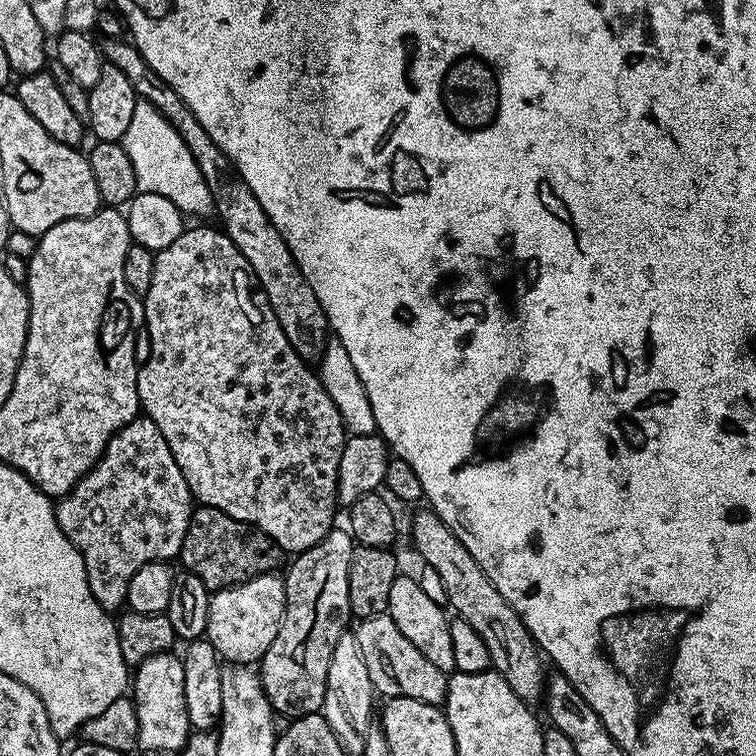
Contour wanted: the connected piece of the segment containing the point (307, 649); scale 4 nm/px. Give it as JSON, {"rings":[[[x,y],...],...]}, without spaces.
{"rings":[[[335,527],[315,546],[299,553],[286,571],[287,609],[283,624],[258,666],[263,690],[273,711],[295,718],[315,715],[323,709],[330,655],[352,618],[349,568],[355,547],[351,533],[343,527]]]}

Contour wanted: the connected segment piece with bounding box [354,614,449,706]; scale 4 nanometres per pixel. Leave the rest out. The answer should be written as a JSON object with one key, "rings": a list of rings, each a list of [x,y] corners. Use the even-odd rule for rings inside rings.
{"rings":[[[371,616],[360,620],[357,625],[354,634],[358,638],[358,647],[362,649],[362,658],[366,662],[367,672],[370,673],[373,689],[379,695],[381,692],[384,698],[405,696],[418,698],[418,702],[443,705],[448,693],[449,673],[438,670],[421,651],[416,650],[414,644],[399,632],[391,616]]]}

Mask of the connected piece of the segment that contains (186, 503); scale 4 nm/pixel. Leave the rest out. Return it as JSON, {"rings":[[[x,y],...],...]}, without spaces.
{"rings":[[[140,414],[113,434],[97,464],[65,496],[59,497],[55,510],[56,521],[62,530],[62,534],[66,534],[66,538],[70,538],[72,545],[82,554],[82,562],[86,566],[86,578],[90,582],[90,594],[94,594],[94,598],[103,606],[105,611],[112,614],[115,613],[115,608],[119,604],[123,605],[127,601],[130,578],[134,578],[134,574],[142,566],[146,566],[155,560],[172,562],[179,557],[182,542],[186,538],[186,530],[190,526],[190,518],[194,511],[194,497],[190,486],[186,486],[186,478],[182,478],[182,470],[178,470],[178,462],[174,462],[174,454],[170,454],[170,446],[166,446],[166,438],[162,438],[162,430],[158,430],[158,426],[154,426],[154,422],[148,416]]]}

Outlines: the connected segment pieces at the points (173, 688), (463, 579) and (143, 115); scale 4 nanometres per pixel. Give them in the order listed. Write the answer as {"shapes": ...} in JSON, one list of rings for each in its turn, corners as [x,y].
{"shapes":[[[[175,651],[159,652],[135,665],[130,680],[130,699],[138,714],[139,751],[171,752],[182,751],[190,733],[190,718],[186,718],[186,678],[184,662]]],[[[431,510],[420,512],[412,520],[412,544],[416,552],[432,567],[444,596],[448,599],[447,607],[456,611],[455,615],[465,620],[474,630],[478,630],[478,638],[486,642],[486,650],[490,650],[492,668],[506,678],[510,688],[529,704],[543,697],[546,690],[545,657],[542,655],[536,639],[526,630],[520,615],[512,609],[510,602],[498,594],[494,582],[474,562],[474,554],[466,550],[466,546],[450,530],[450,526],[441,516]]],[[[137,99],[122,143],[134,165],[137,192],[162,194],[162,198],[170,198],[170,202],[189,217],[204,216],[213,211],[210,186],[206,186],[206,178],[202,178],[194,154],[190,154],[186,142],[182,142],[182,134],[178,134],[178,130],[174,130],[174,126],[170,126],[170,122],[166,122],[164,115],[150,102]]]]}

